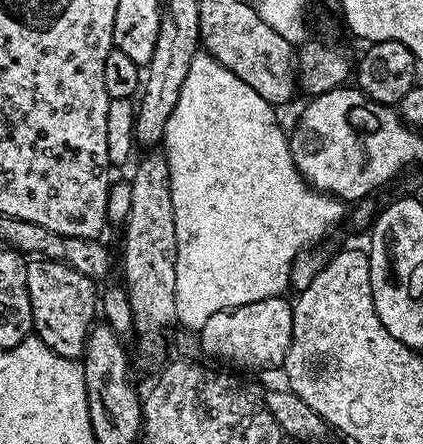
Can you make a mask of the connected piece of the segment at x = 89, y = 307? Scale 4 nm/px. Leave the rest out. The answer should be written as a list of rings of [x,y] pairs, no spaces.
[[[32,258],[28,260],[26,286],[30,290],[32,327],[39,343],[58,354],[61,360],[79,361],[84,355],[88,334],[97,319],[97,285],[86,278],[86,274],[78,274],[78,270],[70,270],[70,266],[62,262]]]

